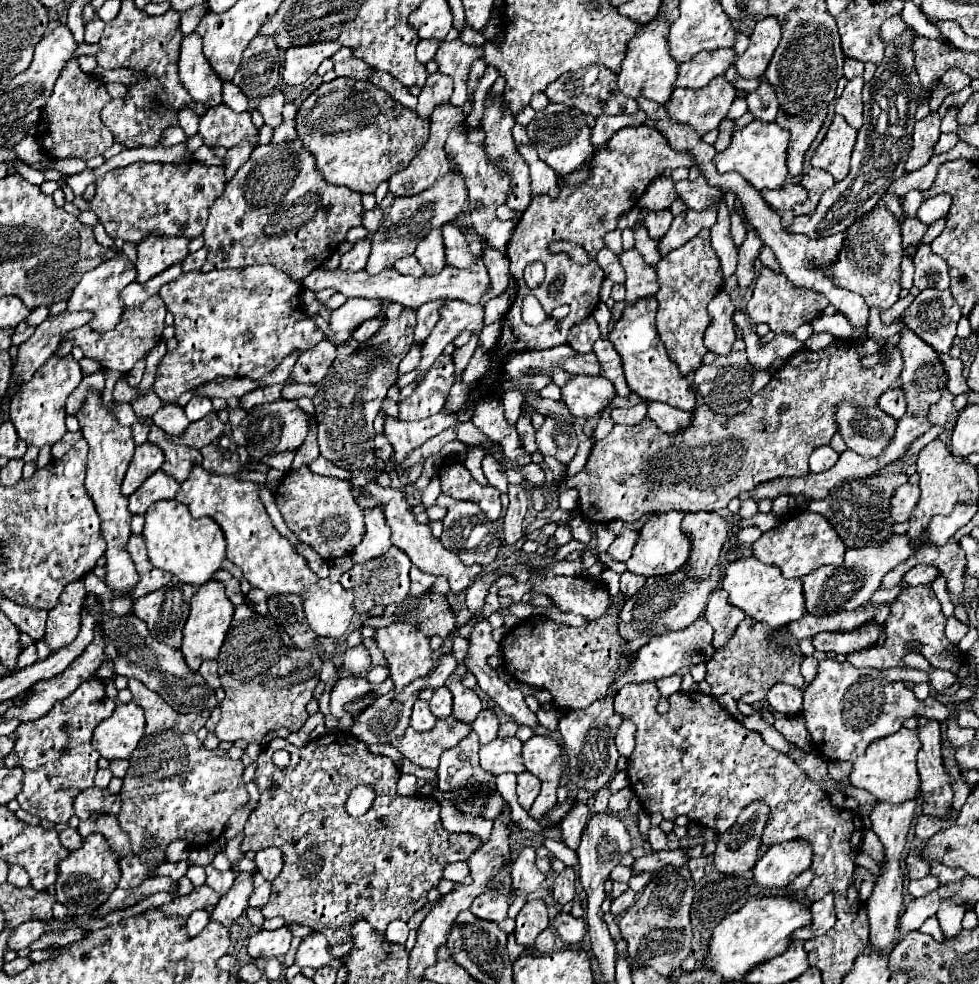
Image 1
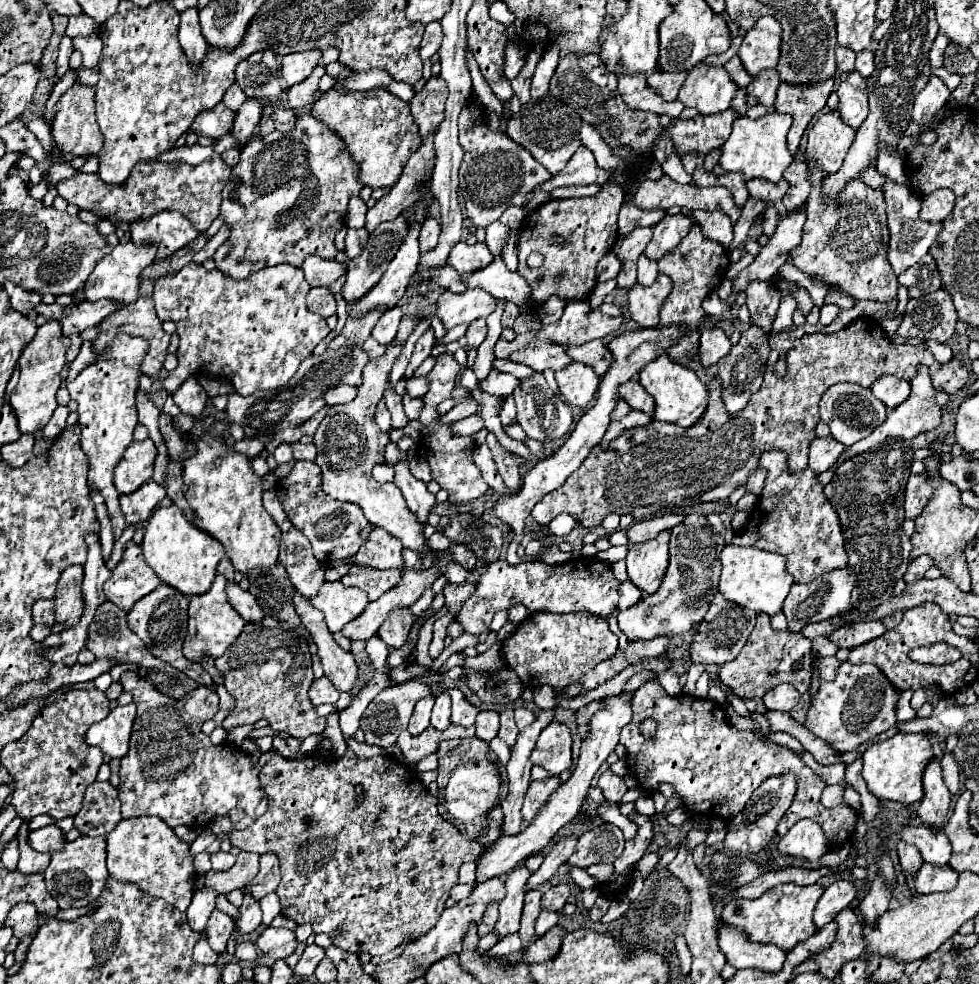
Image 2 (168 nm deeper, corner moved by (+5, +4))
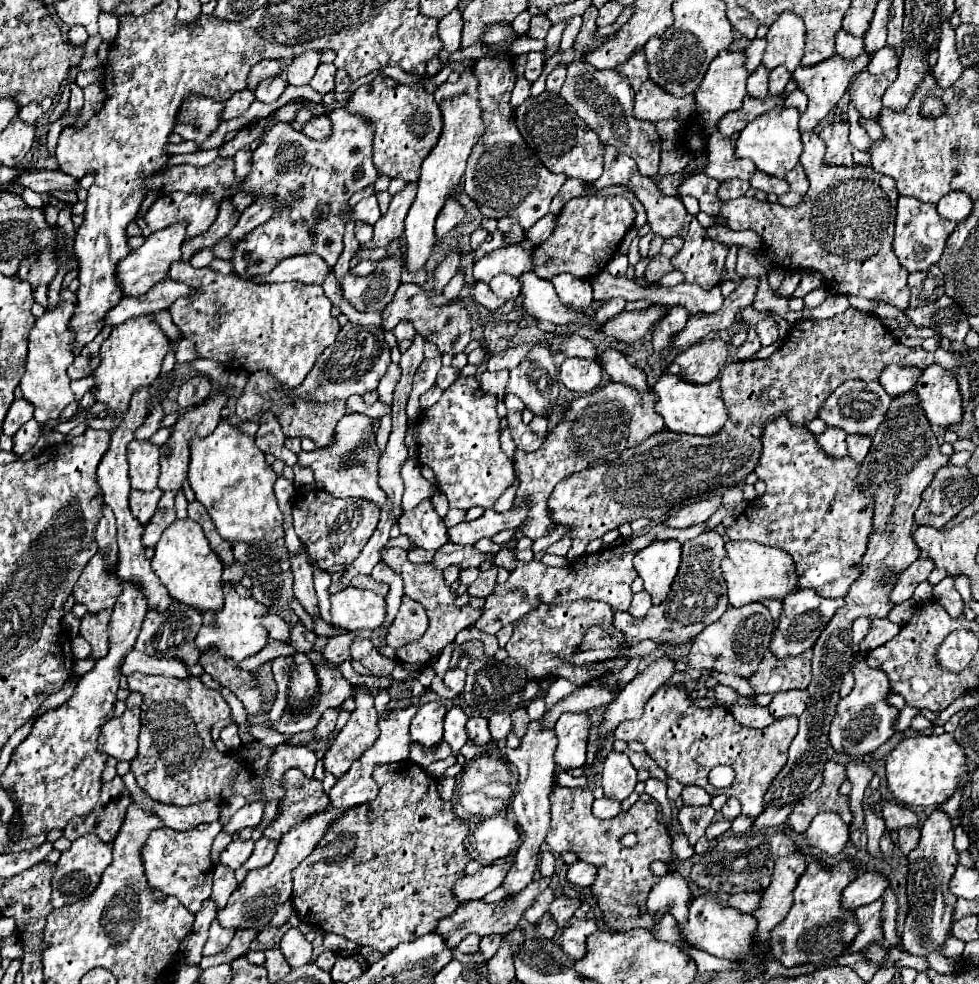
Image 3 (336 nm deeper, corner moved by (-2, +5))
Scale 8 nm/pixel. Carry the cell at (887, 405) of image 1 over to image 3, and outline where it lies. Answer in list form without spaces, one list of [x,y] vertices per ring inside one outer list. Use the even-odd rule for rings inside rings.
[[[891,364],[891,366],[887,366],[883,370],[879,382],[887,390],[887,394],[891,398],[895,398],[897,394],[903,394],[905,390],[911,390],[917,384],[921,372],[923,370],[913,368],[913,366],[897,366],[897,364]]]

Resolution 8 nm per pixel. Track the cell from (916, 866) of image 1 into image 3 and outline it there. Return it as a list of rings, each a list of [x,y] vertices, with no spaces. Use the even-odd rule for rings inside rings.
[[[903,828],[897,832],[897,842],[899,842],[899,848],[901,852],[907,856],[919,842],[919,828]]]

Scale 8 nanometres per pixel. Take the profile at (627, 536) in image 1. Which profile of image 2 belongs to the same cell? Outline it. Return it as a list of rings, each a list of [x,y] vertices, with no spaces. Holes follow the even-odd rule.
[[[660,515],[660,517],[652,517],[652,519],[644,519],[634,523],[626,535],[628,535],[628,547],[634,547],[638,543],[644,543],[646,539],[652,539],[658,531],[664,529],[672,529],[674,525],[678,525],[682,521],[684,515]]]

